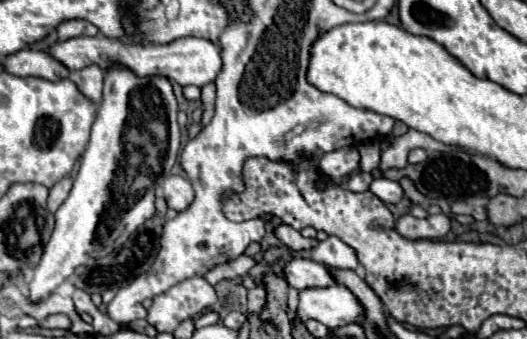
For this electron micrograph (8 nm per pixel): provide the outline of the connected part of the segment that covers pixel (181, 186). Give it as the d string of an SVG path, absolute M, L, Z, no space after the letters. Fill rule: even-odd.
M180 175L166 177L162 183L162 189L164 189L168 207L172 207L174 211L184 211L184 207L192 203L192 185Z

